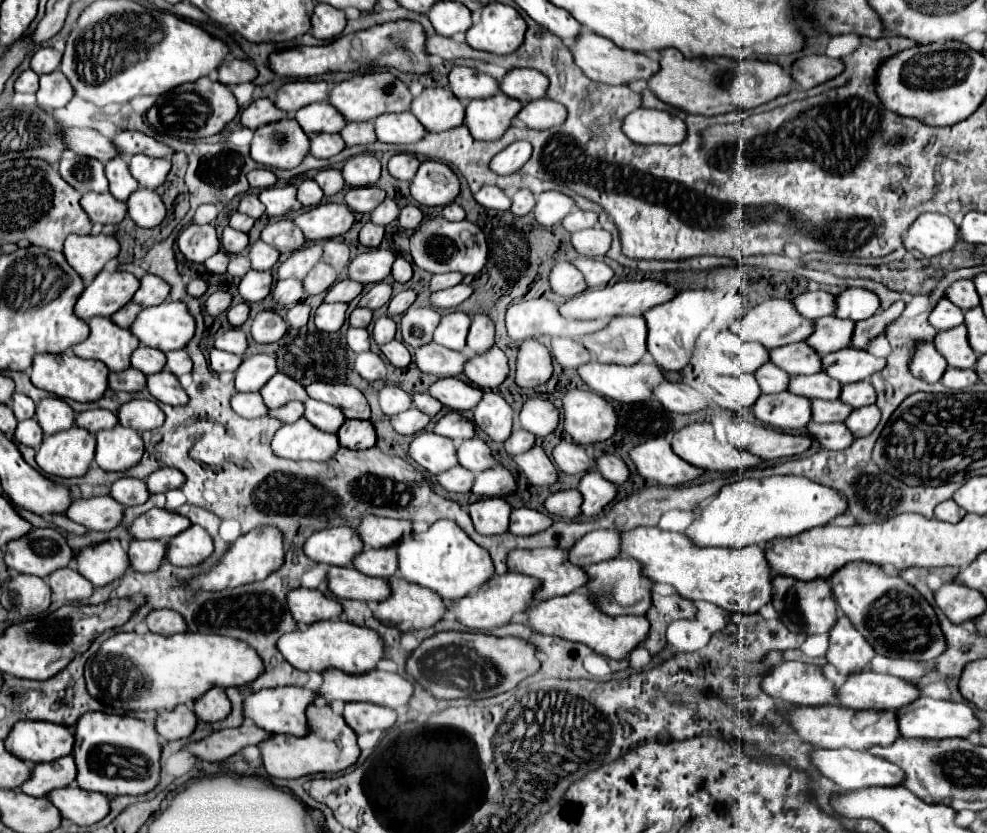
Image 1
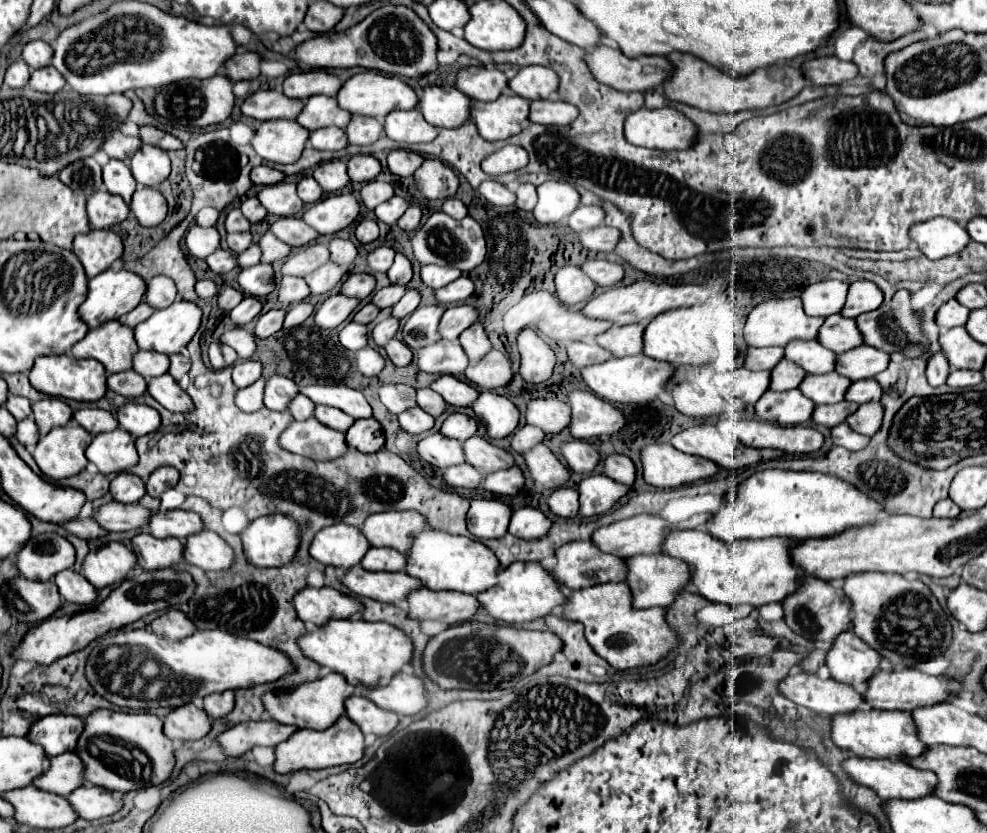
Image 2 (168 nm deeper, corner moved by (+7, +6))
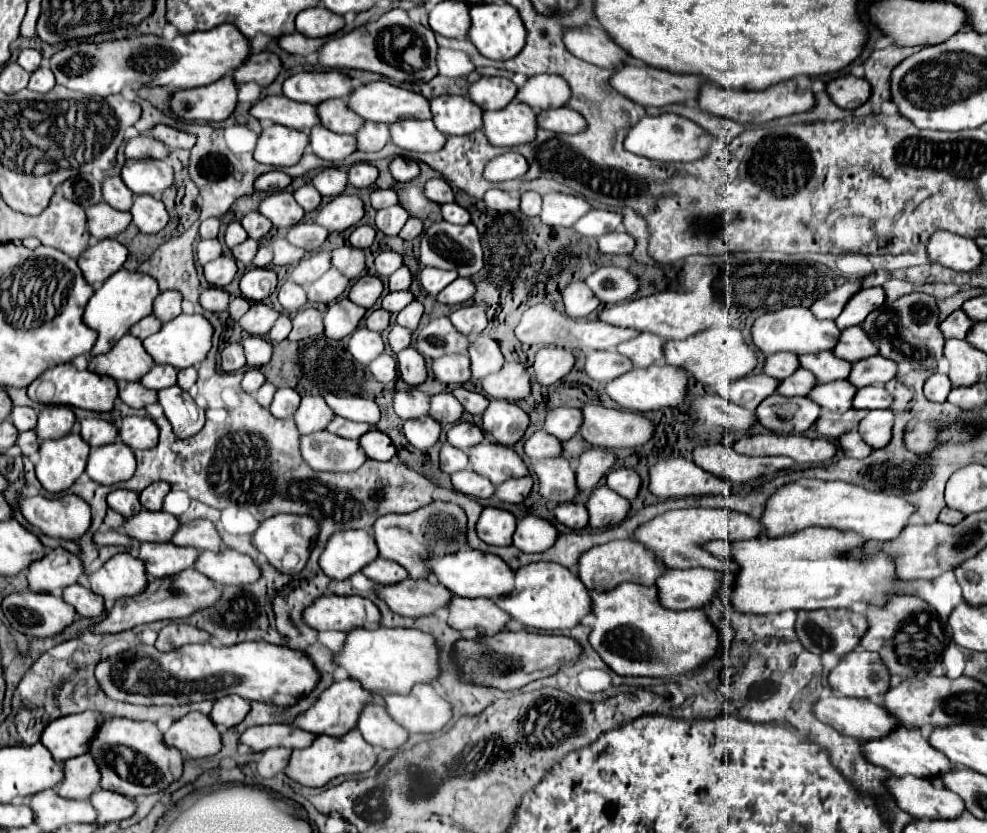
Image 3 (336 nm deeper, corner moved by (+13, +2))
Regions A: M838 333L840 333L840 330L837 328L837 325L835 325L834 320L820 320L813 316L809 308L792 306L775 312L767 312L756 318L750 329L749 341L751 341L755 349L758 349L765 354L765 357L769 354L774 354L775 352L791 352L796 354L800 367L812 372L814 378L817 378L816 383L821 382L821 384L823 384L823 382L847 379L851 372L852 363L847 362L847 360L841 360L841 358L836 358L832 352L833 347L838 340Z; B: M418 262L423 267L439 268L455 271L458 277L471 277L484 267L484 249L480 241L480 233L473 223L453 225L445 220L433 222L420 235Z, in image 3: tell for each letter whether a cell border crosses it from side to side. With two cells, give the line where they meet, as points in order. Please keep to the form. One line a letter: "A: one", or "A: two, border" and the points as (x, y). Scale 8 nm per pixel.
A: two, border (831, 351), (823, 349), (802, 352), (797, 355)
B: one

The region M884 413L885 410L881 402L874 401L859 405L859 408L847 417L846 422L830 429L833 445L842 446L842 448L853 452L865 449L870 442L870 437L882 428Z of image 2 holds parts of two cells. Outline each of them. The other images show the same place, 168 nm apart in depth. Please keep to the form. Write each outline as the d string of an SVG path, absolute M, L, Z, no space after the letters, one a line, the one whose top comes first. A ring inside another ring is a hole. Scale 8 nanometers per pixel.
M867 402L847 417L847 424L855 432L872 437L882 428L884 420L884 407L881 402Z
M847 422L836 425L830 430L833 445L842 446L842 448L846 450L853 452L863 450L870 442L869 436L864 436L859 432L855 432Z

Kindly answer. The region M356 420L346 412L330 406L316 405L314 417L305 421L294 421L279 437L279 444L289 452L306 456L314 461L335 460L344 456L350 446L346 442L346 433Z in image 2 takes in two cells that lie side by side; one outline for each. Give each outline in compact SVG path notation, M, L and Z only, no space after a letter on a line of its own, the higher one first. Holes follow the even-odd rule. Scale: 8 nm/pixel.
M316 405L314 417L329 428L346 433L348 428L351 428L352 424L356 422L356 420L354 420L354 418L349 416L346 412L323 405Z
M315 417L292 422L281 433L279 444L284 450L314 461L335 460L350 449L346 432L333 430Z

